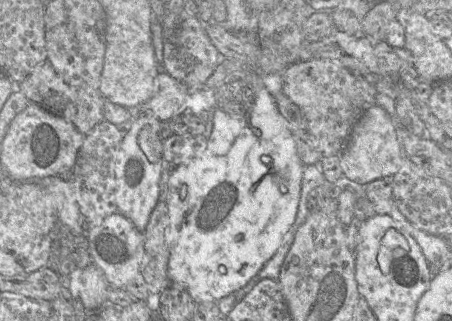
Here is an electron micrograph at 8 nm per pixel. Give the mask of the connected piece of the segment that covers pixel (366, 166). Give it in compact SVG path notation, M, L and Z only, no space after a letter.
M378 106L368 107L354 125L349 140L340 154L343 176L360 185L392 177L400 168L403 152L394 128L394 118Z

